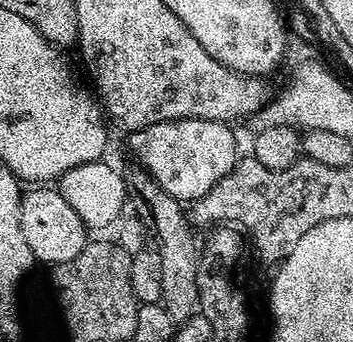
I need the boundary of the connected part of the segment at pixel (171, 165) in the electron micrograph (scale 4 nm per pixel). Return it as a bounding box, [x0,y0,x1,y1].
[128,119,238,201]

